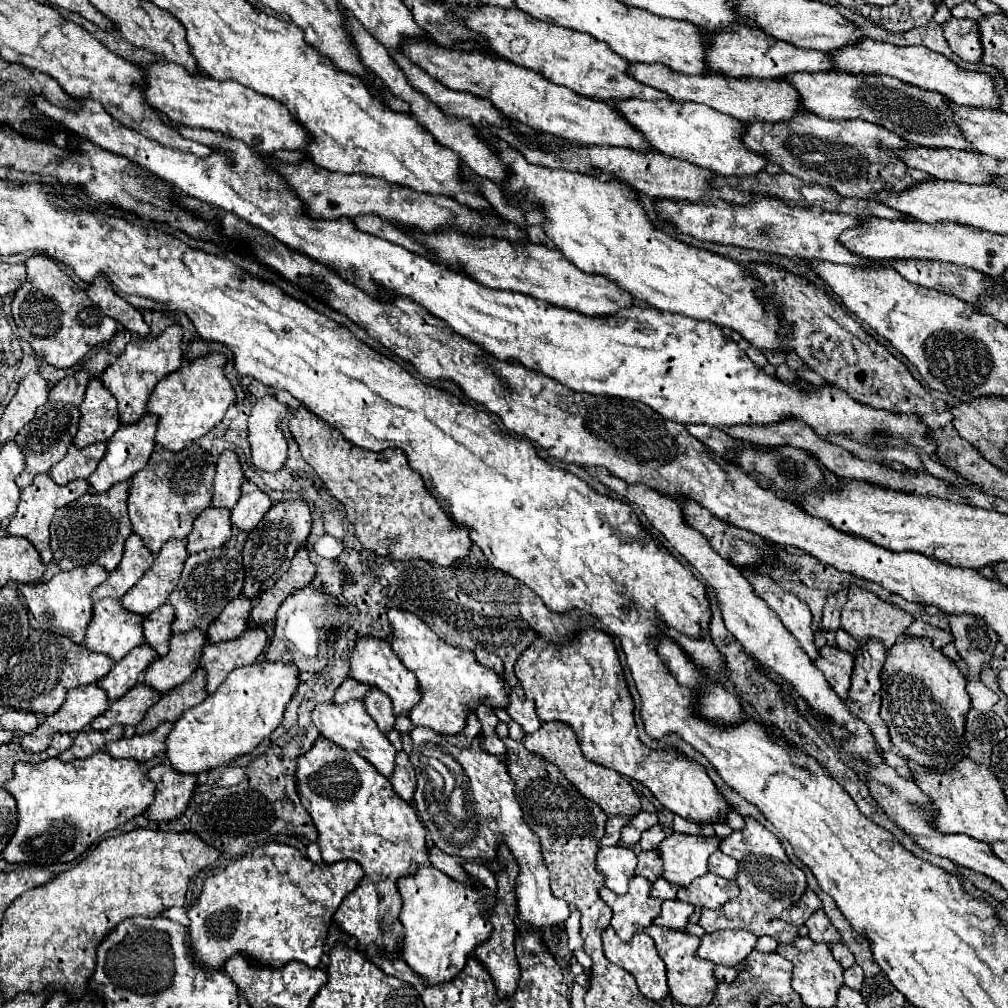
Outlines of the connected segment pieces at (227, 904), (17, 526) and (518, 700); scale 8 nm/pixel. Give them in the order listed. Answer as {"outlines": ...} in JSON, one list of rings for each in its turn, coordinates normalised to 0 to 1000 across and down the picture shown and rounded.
{"outlines":[[[[287,838],[252,840],[219,866],[205,870],[195,898],[186,902],[189,949],[207,963],[221,961],[227,949],[239,945],[253,957],[281,959],[295,951],[314,959],[328,910],[358,870],[360,862],[350,854],[311,858]]],[[[47,469],[37,471],[29,483],[21,485],[21,497],[19,497],[17,509],[13,511],[13,515],[11,515],[9,523],[7,523],[7,529],[29,535],[37,543],[37,547],[41,549],[43,559],[47,561],[53,555],[53,549],[51,549],[51,543],[49,543],[49,521],[51,521],[51,515],[53,515],[55,507],[59,503],[64,503],[64,501],[72,499],[74,495],[84,491],[86,487],[88,487],[86,475],[74,475],[74,477],[66,479],[66,481],[57,481]]],[[[515,682],[507,684],[505,693],[507,693],[507,699],[503,701],[505,711],[517,719],[519,729],[531,727],[537,721],[537,715],[531,711],[531,699],[527,699],[527,695],[521,693],[519,684],[515,684]]]]}

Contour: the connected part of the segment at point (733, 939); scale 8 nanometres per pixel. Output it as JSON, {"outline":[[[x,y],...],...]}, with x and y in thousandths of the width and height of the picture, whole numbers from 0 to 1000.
{"outline":[[[719,922],[719,924],[701,926],[695,932],[695,938],[689,949],[701,951],[709,957],[729,959],[747,943],[749,934],[751,930],[747,926],[741,926],[735,922]]]}

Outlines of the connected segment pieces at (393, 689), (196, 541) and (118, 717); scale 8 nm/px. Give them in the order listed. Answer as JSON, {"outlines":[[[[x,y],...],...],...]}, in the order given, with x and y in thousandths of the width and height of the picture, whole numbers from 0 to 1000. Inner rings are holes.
{"outlines":[[[[360,632],[354,636],[350,650],[348,650],[348,670],[356,678],[370,680],[376,686],[384,688],[390,695],[390,707],[392,709],[404,709],[416,695],[418,695],[418,686],[414,680],[414,672],[392,652],[388,638],[372,632]]],[[[205,503],[191,521],[191,527],[186,533],[186,547],[197,549],[203,545],[215,545],[223,541],[229,533],[229,515],[227,507]]],[[[136,678],[126,689],[112,695],[110,701],[90,717],[90,721],[94,725],[104,725],[116,717],[136,719],[140,717],[146,703],[152,701],[158,693],[160,693],[158,686],[150,684],[146,678]]]]}

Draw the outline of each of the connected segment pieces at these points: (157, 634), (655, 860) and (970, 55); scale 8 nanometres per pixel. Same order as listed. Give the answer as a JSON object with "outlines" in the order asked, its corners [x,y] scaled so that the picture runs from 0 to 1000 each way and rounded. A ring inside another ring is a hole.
{"outlines":[[[[164,598],[164,600],[156,602],[152,608],[144,610],[144,614],[142,614],[144,634],[156,646],[156,650],[164,650],[168,646],[172,612],[174,612],[174,604],[168,598]]],[[[636,844],[632,848],[630,868],[638,868],[644,874],[654,872],[654,848],[652,848],[652,844]]],[[[943,17],[936,25],[938,39],[943,51],[959,63],[971,63],[975,55],[975,47],[971,41],[971,25],[965,19],[949,19]]]]}

